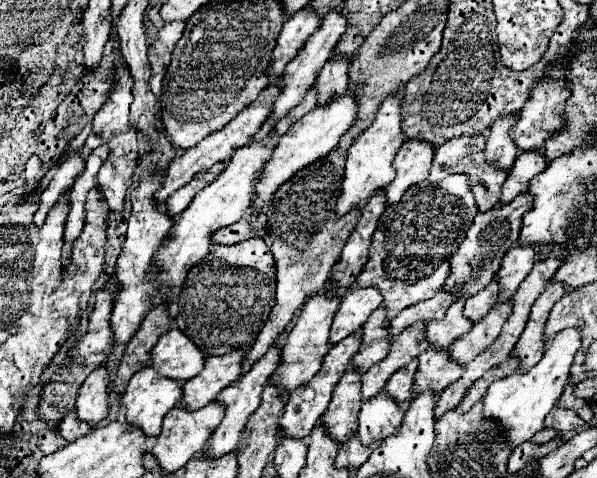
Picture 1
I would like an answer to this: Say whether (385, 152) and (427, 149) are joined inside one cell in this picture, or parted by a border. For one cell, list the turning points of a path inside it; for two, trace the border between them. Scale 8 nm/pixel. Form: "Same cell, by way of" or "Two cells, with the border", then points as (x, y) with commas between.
Two cells, with the border (385, 189), (396, 178), (394, 159), (395, 156), (397, 156), (399, 148), (403, 147), (403, 144), (405, 143), (406, 139)

